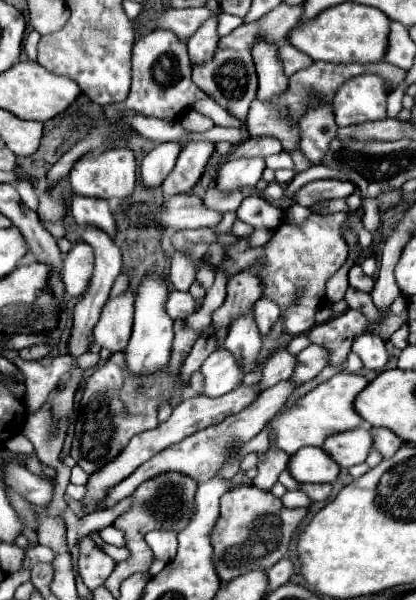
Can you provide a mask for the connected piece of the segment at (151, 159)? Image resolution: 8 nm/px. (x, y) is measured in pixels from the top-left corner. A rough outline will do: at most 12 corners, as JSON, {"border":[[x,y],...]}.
{"border":[[157,144],[141,162],[143,184],[161,186],[183,144]]}

